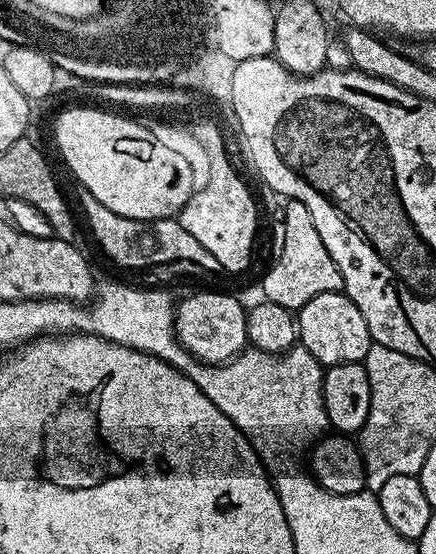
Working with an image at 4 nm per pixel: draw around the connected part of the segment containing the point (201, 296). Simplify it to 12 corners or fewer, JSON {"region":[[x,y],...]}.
{"region":[[197,292],[175,308],[177,340],[205,364],[246,351],[246,305]]}

